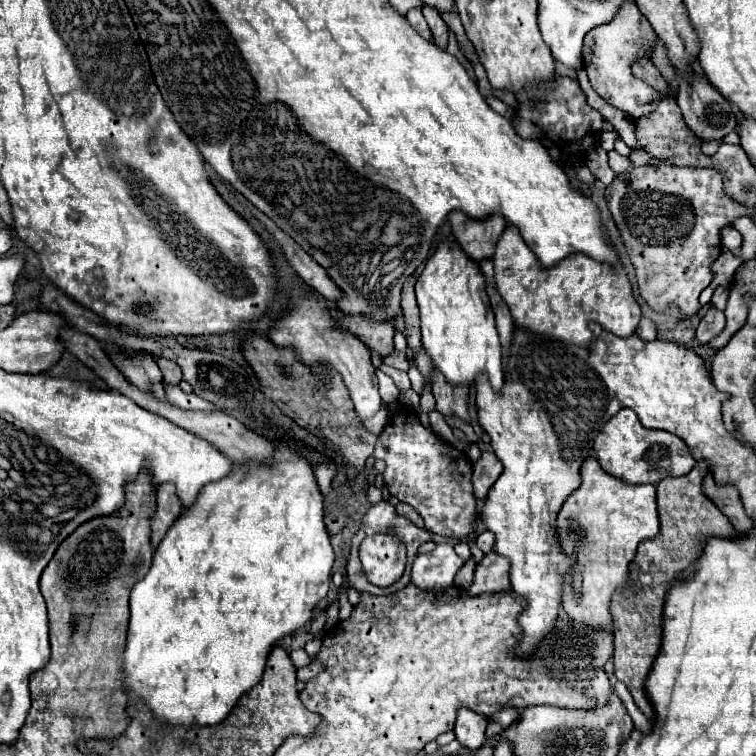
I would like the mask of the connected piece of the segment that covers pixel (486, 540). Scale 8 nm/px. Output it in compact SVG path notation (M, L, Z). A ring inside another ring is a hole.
M483 531L479 537L476 538L476 544L483 553L489 553L495 545L495 535L491 531Z

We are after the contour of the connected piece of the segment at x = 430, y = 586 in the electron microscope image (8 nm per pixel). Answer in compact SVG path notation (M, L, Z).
M451 543L437 545L427 555L417 555L411 571L411 583L425 591L441 591L453 585L463 559L455 553Z

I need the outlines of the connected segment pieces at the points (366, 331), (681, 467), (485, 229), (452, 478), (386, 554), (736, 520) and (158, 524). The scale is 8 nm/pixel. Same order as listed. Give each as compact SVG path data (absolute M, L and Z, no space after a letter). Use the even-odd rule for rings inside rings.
M341 313L335 317L335 321L345 331L357 335L369 347L369 351L377 351L381 357L385 357L393 351L393 335L395 335L393 323L389 323L389 321L387 323L371 323L363 315L343 317Z
M621 409L615 417L611 417L601 433L595 439L593 445L595 457L601 463L601 467L627 483L659 483L665 477L679 477L687 475L689 469L697 463L687 445L673 433L667 431L651 431L645 429L639 421L637 415L631 409Z
M451 211L449 221L455 231L455 239L475 261L493 257L495 241L501 237L503 229L507 227L505 217L499 213L489 215L485 219L473 219L461 211ZM459 227L467 227L467 229L459 229Z
M403 403L397 405L397 413L389 417L373 451L375 459L385 461L385 471L381 473L385 487L393 497L411 505L419 513L427 531L453 539L465 539L473 535L477 499L471 485L473 465L469 457L429 431L413 409Z
M389 535L365 537L359 547L359 557L365 575L377 587L389 587L399 581L407 561L403 541Z
M707 475L703 481L703 491L707 493L707 497L715 499L717 507L727 515L737 533L747 533L753 527L753 521L747 517L743 509L739 491L733 485L717 485L713 477Z
M159 485L157 489L157 513L153 521L153 533L151 533L151 543L159 545L159 541L165 537L169 531L171 523L179 517L181 513L179 497L175 497L175 485Z

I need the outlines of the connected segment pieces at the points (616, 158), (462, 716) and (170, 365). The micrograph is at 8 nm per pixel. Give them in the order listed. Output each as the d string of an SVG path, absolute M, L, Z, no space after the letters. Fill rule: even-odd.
M611 151L611 153L609 153L609 167L611 167L617 175L627 173L627 171L631 171L631 169L633 169L633 165L631 165L629 157L623 157L623 155L619 155L617 151Z
M459 709L457 723L455 723L455 735L461 745L467 745L469 749L477 751L485 743L485 729L487 729L489 717L483 717L469 709Z
M157 357L157 365L159 365L159 369L161 369L161 373L163 373L163 379L165 379L167 383L179 385L179 381L181 381L181 369L179 369L179 365L175 365L175 361Z

